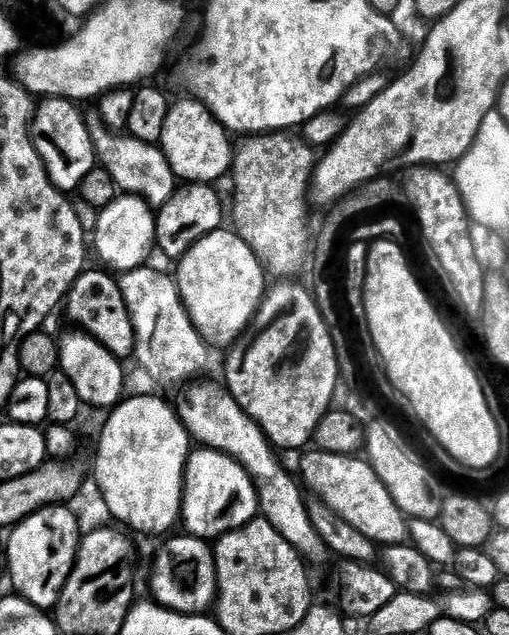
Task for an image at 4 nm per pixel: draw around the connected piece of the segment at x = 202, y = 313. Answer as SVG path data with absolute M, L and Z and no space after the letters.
M220 228L197 240L178 259L173 279L193 325L203 336L223 330L235 318L235 313L255 290L259 277L265 274L259 258L231 228Z

